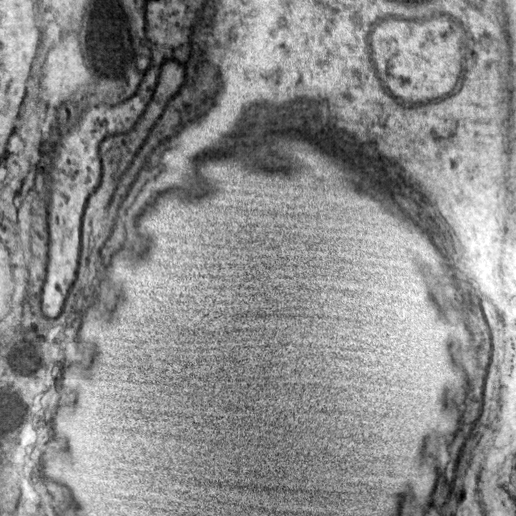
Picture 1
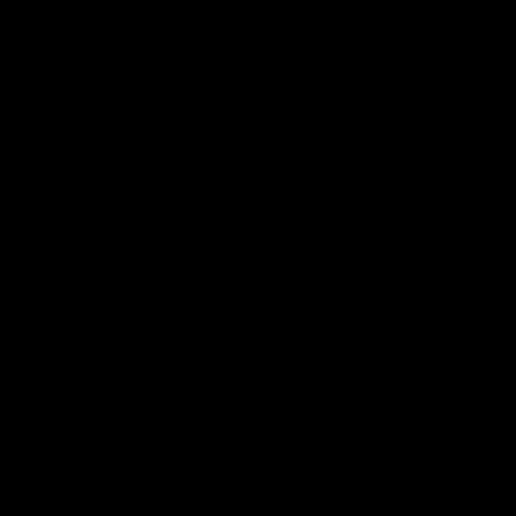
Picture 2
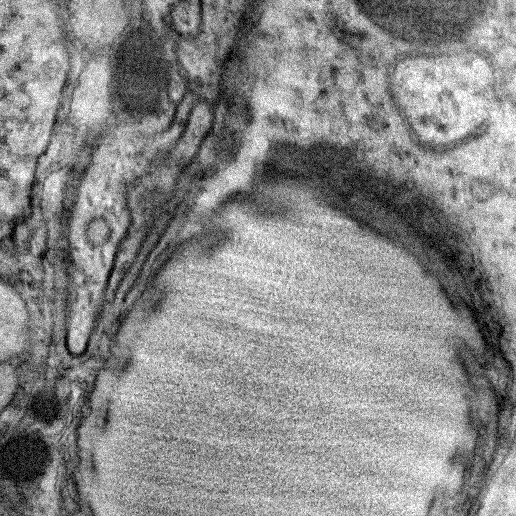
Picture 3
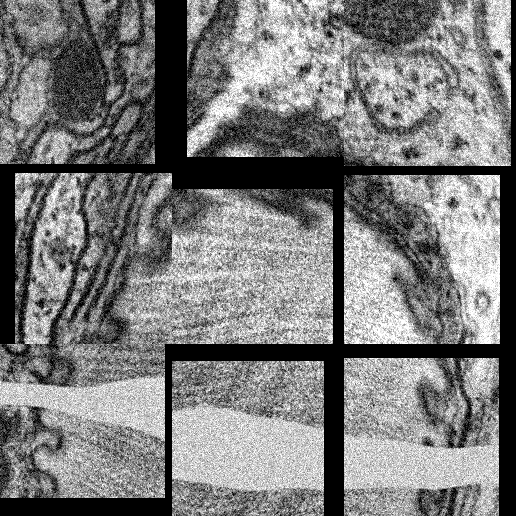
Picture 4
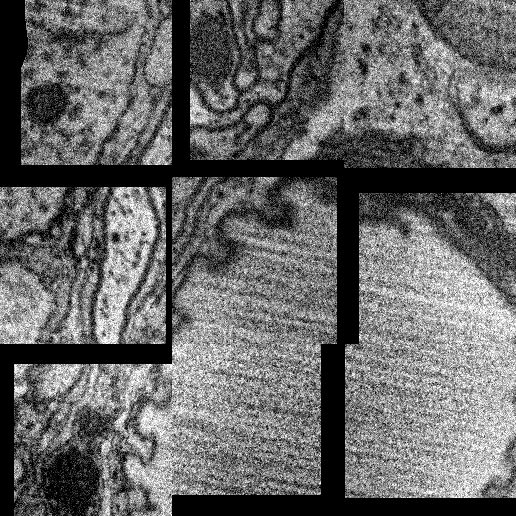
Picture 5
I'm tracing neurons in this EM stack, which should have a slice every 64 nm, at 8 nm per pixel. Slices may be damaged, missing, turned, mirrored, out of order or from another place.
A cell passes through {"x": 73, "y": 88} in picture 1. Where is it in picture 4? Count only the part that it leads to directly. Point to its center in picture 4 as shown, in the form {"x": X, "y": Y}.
{"x": 29, "y": 99}

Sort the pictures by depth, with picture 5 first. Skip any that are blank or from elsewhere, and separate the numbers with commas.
5, 4, 3, 1

